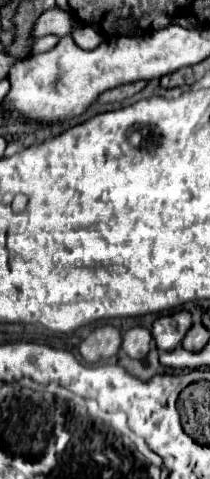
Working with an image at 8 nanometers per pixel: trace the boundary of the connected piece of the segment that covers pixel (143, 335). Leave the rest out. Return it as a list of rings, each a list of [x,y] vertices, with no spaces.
[[[142,326],[130,328],[122,340],[122,352],[128,354],[130,358],[142,358],[150,350],[150,340],[152,336],[148,328],[142,328]]]

